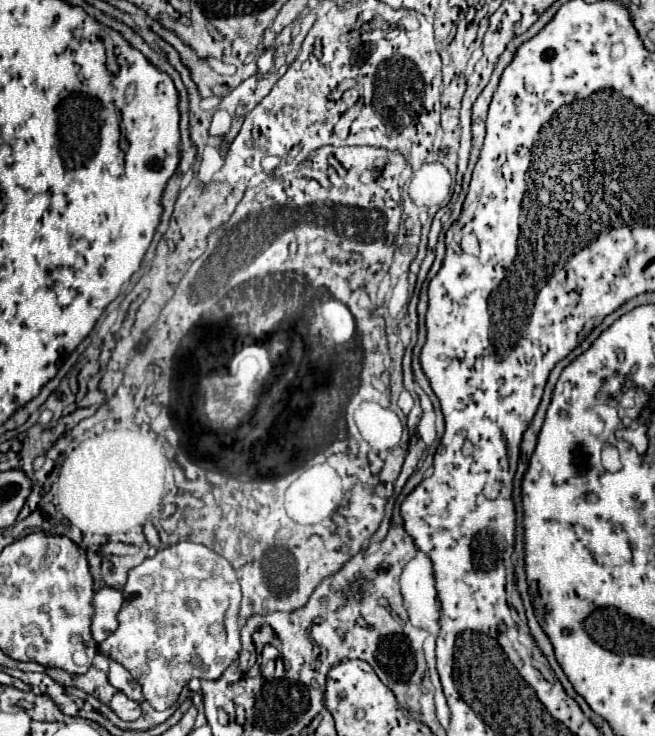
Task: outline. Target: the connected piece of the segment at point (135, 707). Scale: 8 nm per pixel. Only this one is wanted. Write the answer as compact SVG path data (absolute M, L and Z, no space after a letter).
M117 692L113 700L109 702L111 710L121 718L121 720L137 720L141 716L141 706L135 700L129 700L123 692Z

